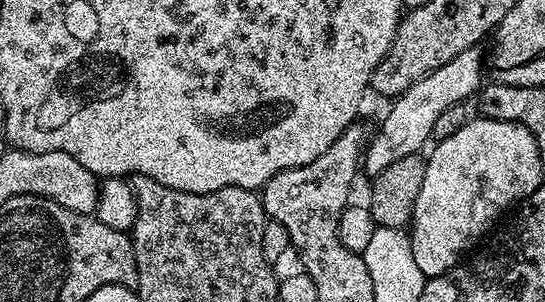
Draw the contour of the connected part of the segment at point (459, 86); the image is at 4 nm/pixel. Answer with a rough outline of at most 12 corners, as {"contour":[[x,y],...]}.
{"contour":[[480,47],[396,97],[363,149],[378,176],[430,143],[443,110],[478,95]]}

